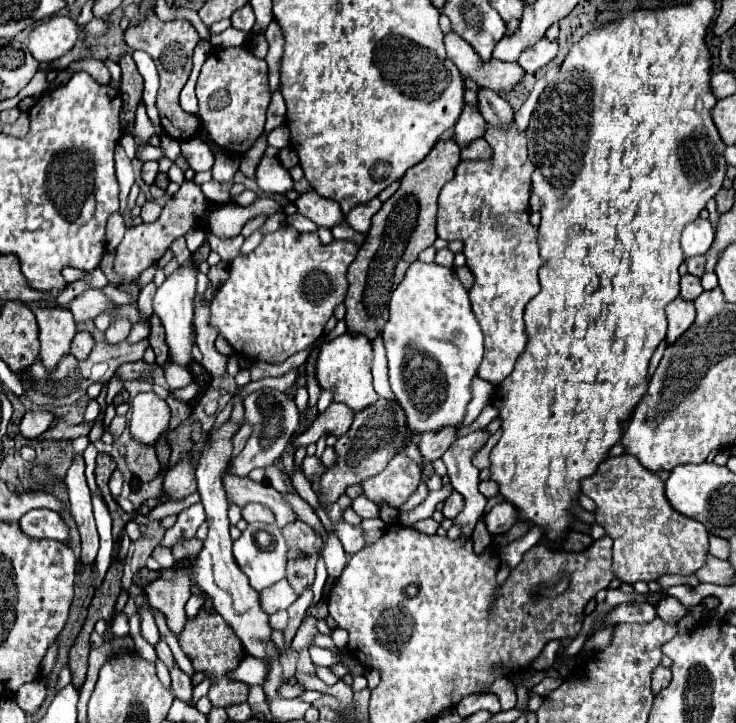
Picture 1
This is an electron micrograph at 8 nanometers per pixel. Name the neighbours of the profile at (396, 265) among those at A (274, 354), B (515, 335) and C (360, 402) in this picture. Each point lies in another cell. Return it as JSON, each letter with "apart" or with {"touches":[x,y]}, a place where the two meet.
{"A":{"touches":[346,273]},"B":{"touches":[438,197]},"C":{"touches":[360,335]}}

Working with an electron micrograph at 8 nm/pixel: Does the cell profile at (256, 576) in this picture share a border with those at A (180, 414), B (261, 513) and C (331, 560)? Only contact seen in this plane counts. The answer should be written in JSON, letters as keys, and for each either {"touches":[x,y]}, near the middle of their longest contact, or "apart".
{"A":"apart","B":{"touches":[261,522]},"C":"apart"}

